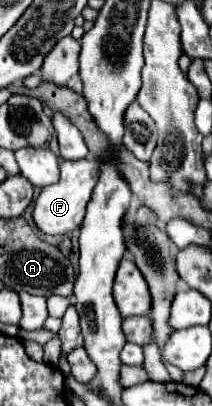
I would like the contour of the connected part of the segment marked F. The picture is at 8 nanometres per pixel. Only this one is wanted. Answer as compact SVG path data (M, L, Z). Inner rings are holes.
M62 160L60 162L60 180L42 188L36 204L34 204L34 222L46 234L68 234L78 228L84 220L86 206L90 202L92 190L100 176L100 162L98 160Z

